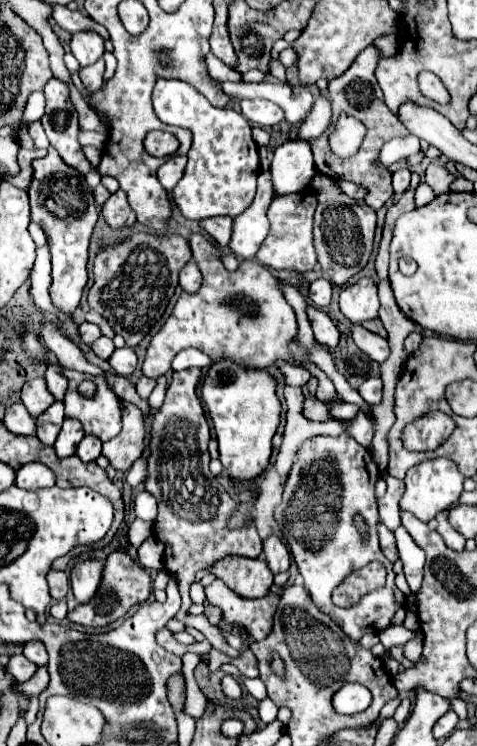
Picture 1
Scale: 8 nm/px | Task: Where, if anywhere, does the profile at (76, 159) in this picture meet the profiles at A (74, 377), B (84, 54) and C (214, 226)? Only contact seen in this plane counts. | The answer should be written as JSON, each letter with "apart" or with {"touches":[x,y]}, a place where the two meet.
{"A":"apart","B":"apart","C":"apart"}

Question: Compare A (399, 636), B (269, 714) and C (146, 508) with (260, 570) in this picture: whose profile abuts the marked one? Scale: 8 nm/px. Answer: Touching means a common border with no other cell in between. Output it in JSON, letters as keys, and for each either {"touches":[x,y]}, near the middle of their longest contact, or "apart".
{"A":"apart","B":"apart","C":"apart"}

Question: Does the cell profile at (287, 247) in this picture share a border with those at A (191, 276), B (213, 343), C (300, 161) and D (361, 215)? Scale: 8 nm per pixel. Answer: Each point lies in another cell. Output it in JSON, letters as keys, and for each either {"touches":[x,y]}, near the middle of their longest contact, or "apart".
{"A":"apart","B":{"touches":[261,262]},"C":{"touches":[292,193]},"D":{"touches":[313,225]}}

